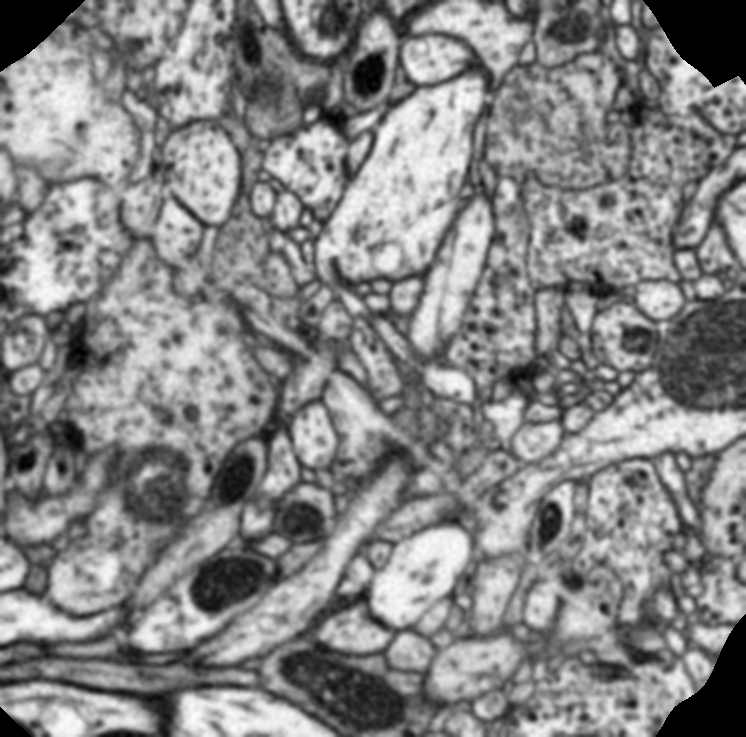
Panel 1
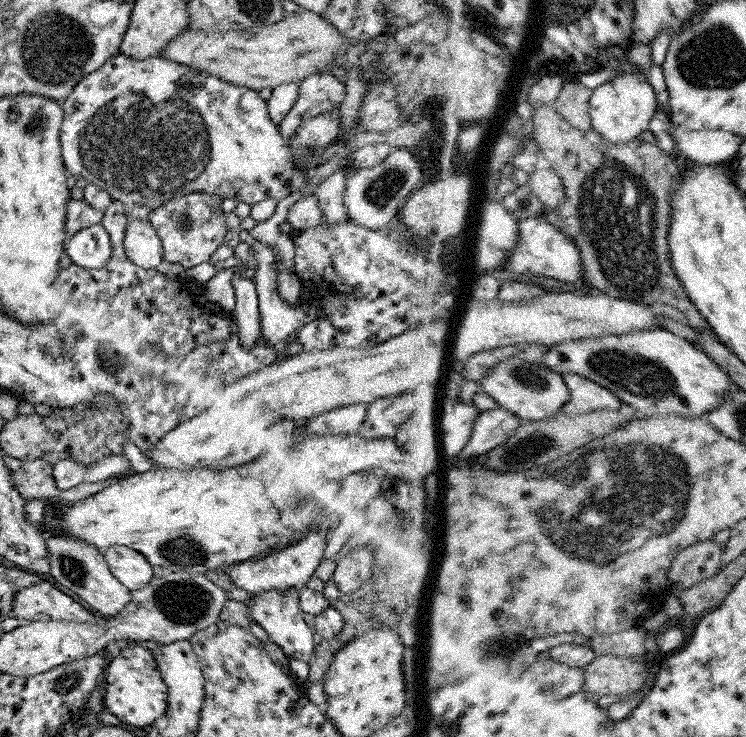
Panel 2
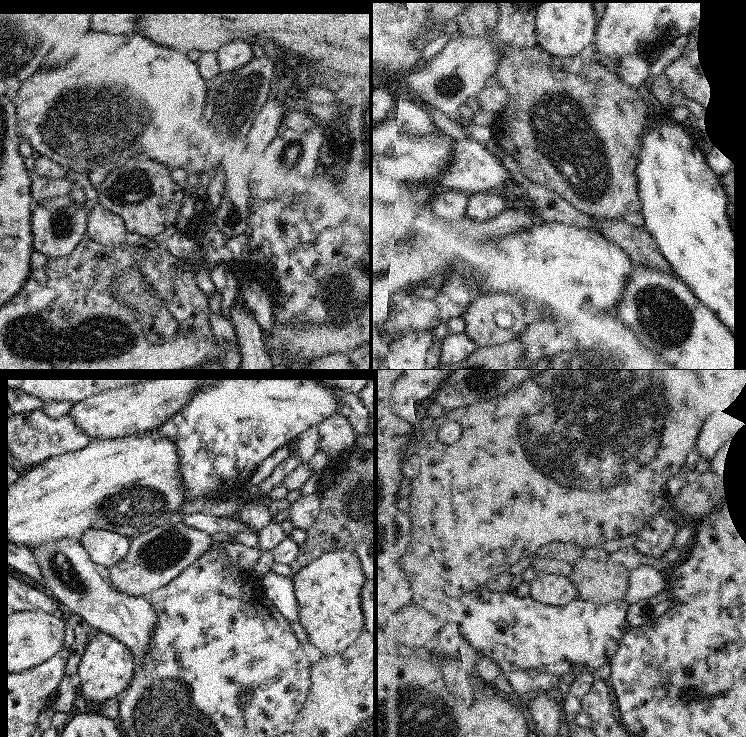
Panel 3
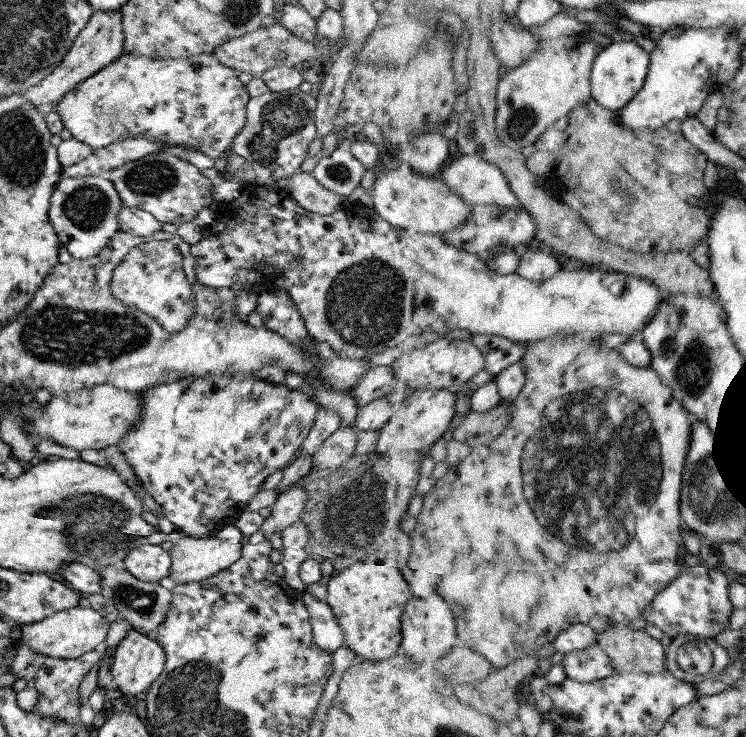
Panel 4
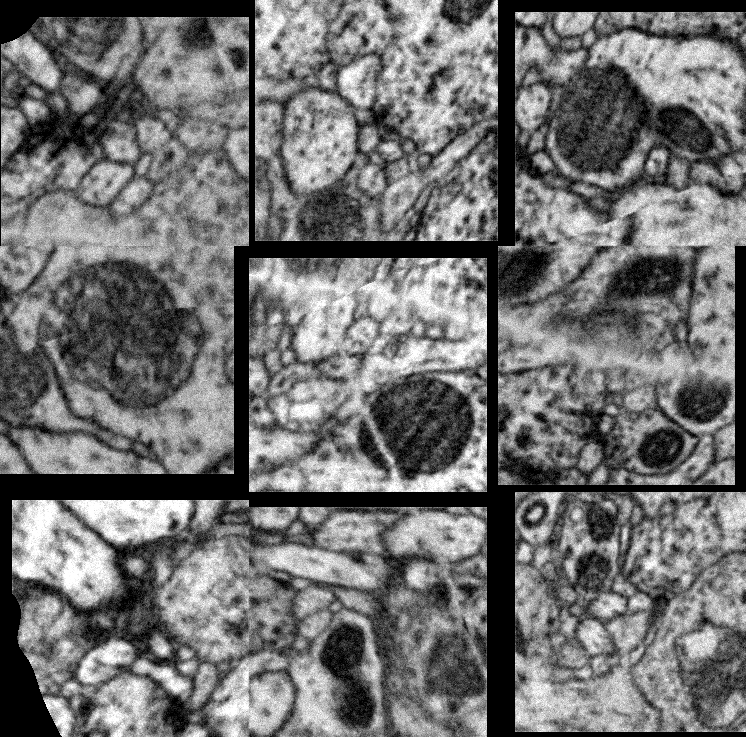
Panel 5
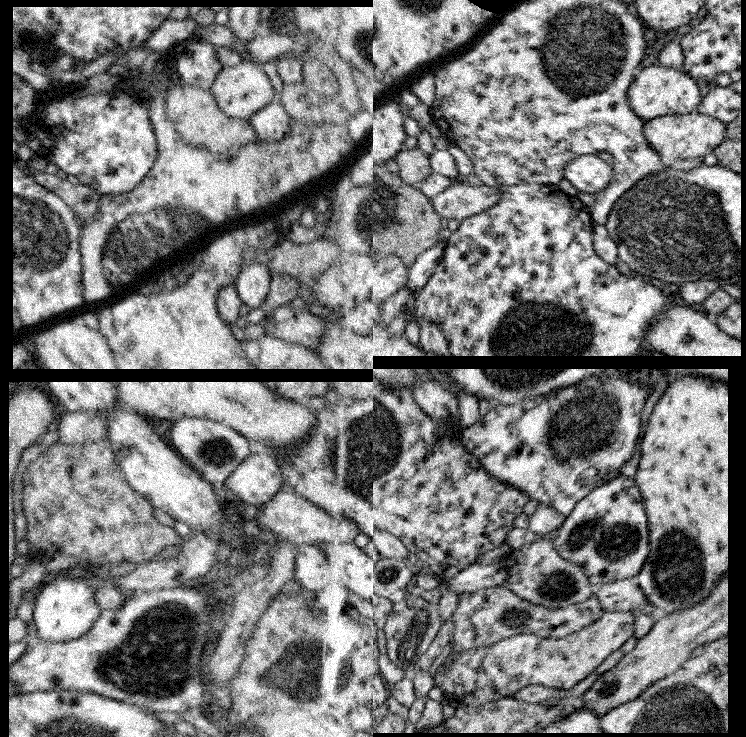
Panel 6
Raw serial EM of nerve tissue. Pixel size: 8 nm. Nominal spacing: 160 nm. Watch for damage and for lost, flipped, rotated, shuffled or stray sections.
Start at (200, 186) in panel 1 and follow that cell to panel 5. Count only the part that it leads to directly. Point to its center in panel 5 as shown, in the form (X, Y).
(321, 141)

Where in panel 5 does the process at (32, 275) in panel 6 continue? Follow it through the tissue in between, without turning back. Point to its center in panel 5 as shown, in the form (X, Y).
(3, 366)

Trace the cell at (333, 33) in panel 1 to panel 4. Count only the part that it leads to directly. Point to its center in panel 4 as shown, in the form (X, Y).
(138, 661)

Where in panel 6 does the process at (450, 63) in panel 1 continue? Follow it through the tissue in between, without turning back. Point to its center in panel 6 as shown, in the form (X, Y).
(587, 174)

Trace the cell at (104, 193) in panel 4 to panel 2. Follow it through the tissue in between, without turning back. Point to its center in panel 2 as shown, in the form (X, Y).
(91, 248)

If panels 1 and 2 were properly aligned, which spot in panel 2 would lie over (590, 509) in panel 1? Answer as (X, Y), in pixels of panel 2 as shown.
(364, 146)

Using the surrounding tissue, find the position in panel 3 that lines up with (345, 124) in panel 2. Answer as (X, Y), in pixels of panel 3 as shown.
(263, 88)

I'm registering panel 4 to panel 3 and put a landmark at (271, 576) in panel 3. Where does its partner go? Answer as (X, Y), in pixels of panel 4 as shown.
(297, 590)

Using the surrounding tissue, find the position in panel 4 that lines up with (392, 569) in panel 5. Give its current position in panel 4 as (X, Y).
(456, 179)

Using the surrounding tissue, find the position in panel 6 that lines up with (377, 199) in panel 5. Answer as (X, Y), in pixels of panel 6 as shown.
(417, 195)

